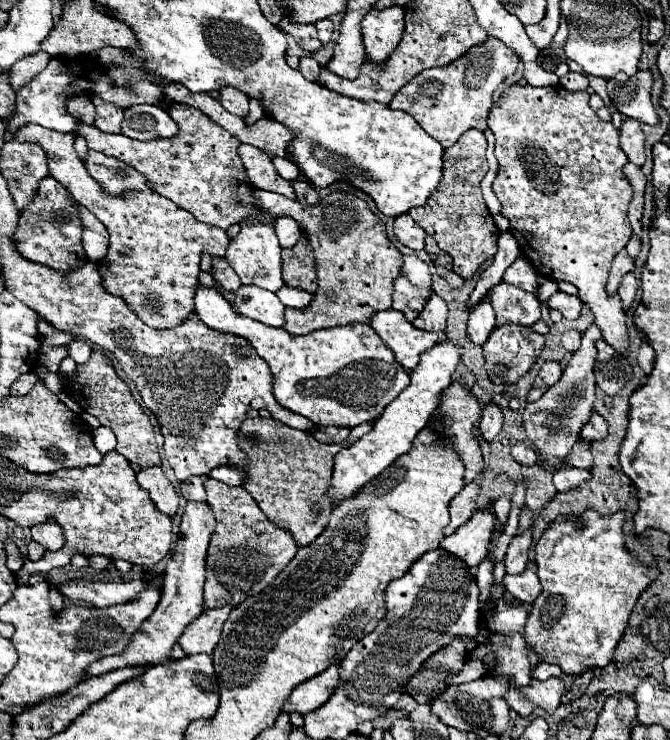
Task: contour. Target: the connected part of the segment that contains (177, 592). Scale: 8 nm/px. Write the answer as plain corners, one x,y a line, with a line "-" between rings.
189,501
185,507
181,525
179,525
179,539
177,539
173,555
169,557
169,563
165,567
165,579
163,579
165,583
163,583
161,601
159,601
157,609
141,625
141,629
137,631
137,637
133,637
133,641
129,641
129,645
125,647
125,653
95,661
93,665
89,665
87,677
103,675
107,671
121,669
121,667
157,665
169,657
171,647
177,643
177,639
185,631
185,625
189,625
189,621
197,619
203,611
201,605
203,605
203,581
205,581
205,555
207,555
207,545
211,541
213,529
215,529
215,517
213,517
209,503

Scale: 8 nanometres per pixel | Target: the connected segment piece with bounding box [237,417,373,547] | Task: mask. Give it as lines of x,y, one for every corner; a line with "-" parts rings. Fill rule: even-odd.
245,419
237,433
239,447
251,461
247,483
243,487
259,503
261,511
273,525
287,529
293,535
297,547
305,547
315,541
329,523
333,505
325,501
325,489
329,489
333,457
341,449
353,445
353,441
363,437
367,431
371,431
371,427
373,423
357,425
355,429
351,429
349,437
343,443
319,443
311,433
291,429
275,419
-
317,505
321,505
321,509
317,509

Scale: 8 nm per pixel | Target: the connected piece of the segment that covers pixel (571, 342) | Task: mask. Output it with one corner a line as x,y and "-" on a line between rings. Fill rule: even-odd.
565,331
561,335
561,343
567,351
577,351
579,349
579,341
581,341
581,333
579,331

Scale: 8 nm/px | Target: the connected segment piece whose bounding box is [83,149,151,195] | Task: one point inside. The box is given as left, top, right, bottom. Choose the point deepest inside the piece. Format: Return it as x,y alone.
116,177

